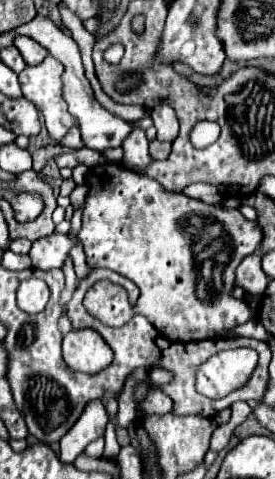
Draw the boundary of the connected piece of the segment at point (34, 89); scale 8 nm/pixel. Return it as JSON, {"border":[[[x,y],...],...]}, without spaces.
{"border":[[[47,55],[39,65],[27,65],[19,73],[23,97],[35,103],[35,107],[41,111],[45,127],[55,141],[63,139],[71,125],[77,125],[61,97],[61,73],[63,65],[51,55]]]}

